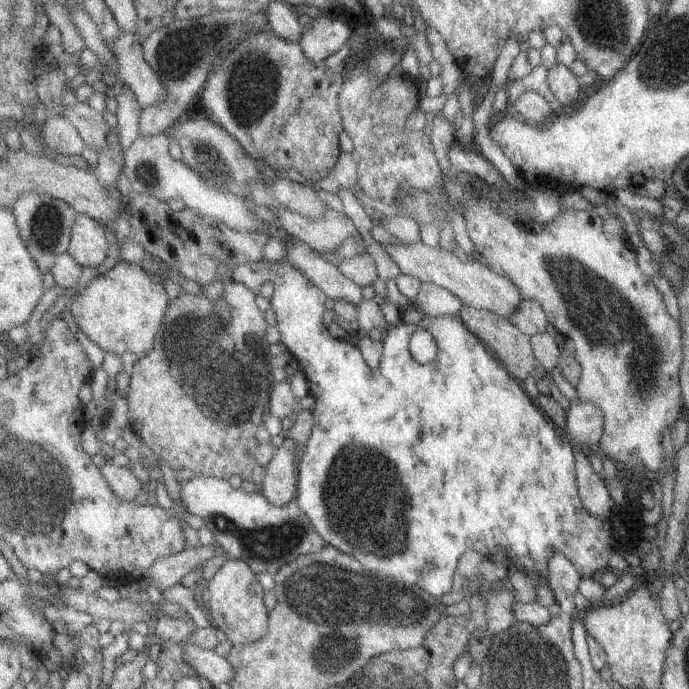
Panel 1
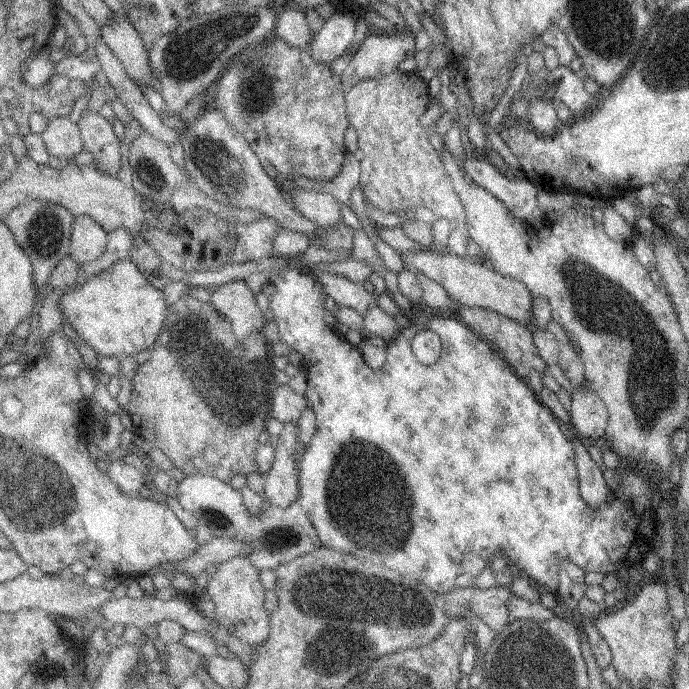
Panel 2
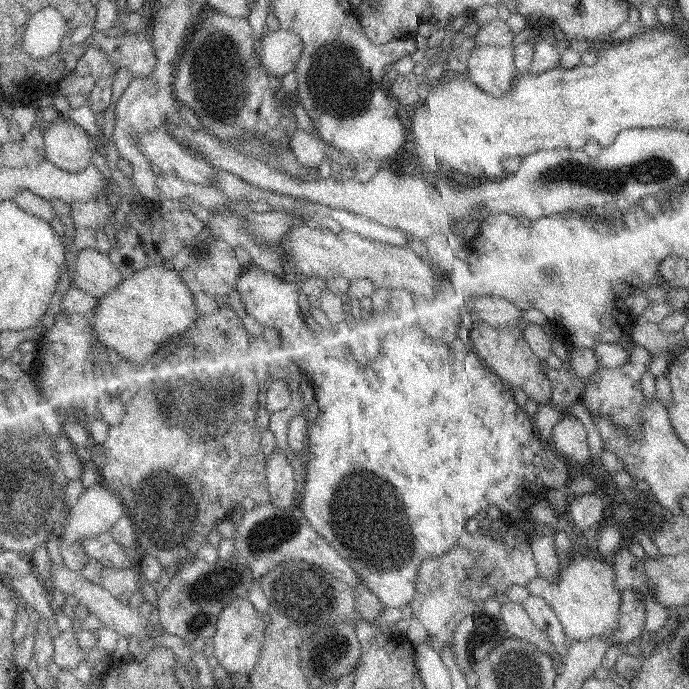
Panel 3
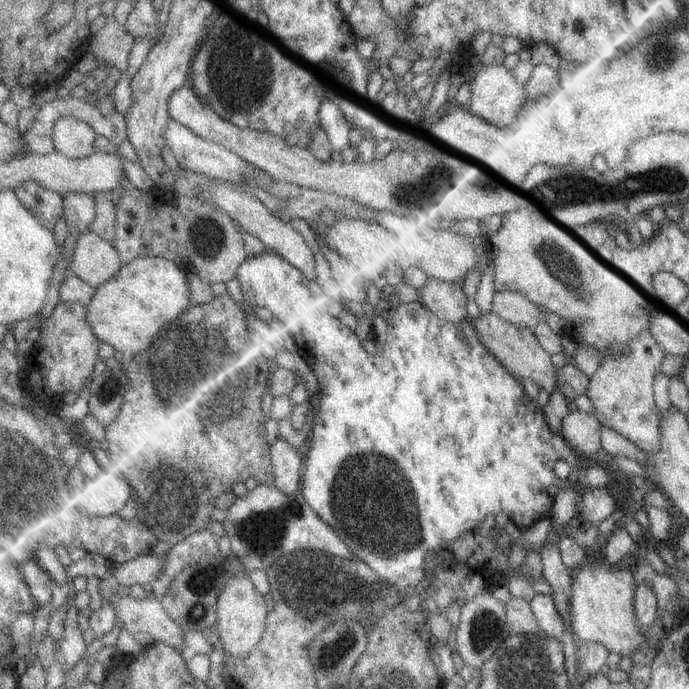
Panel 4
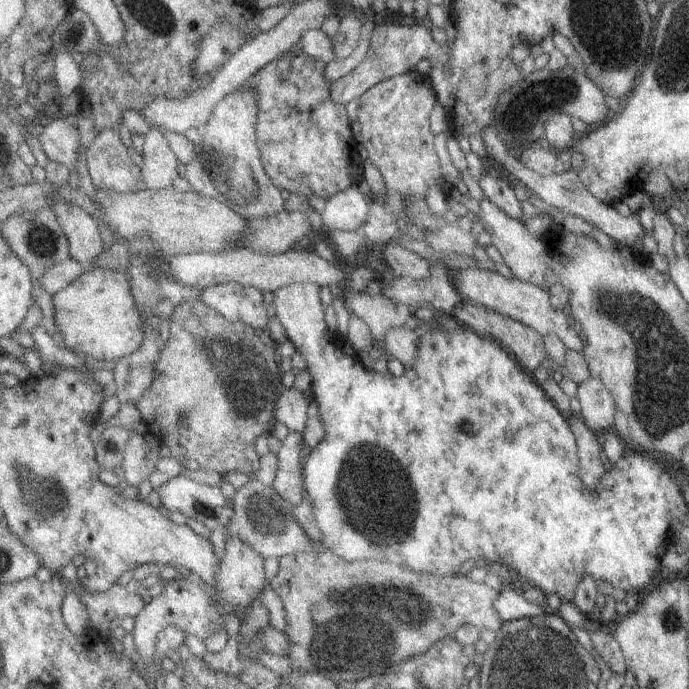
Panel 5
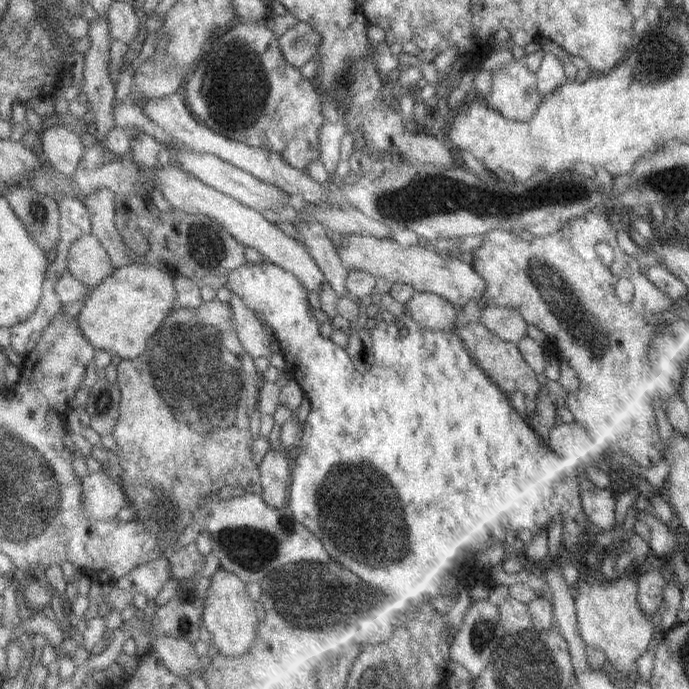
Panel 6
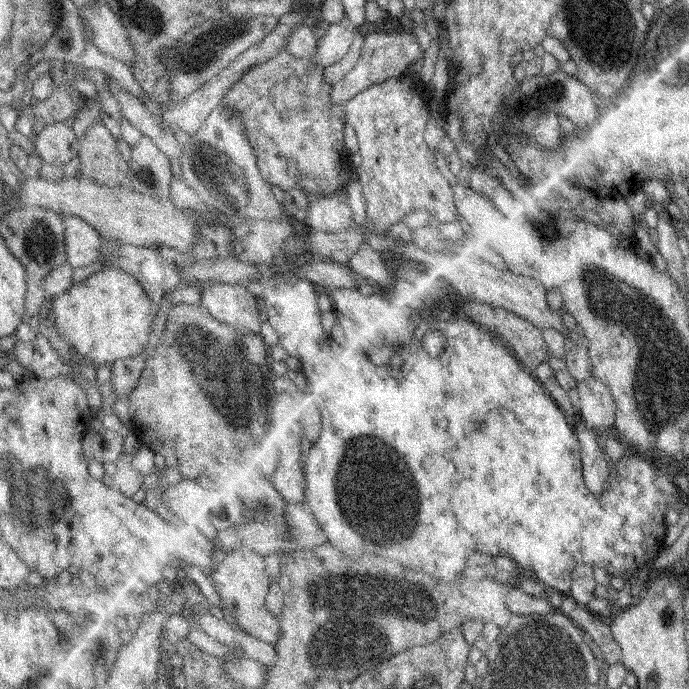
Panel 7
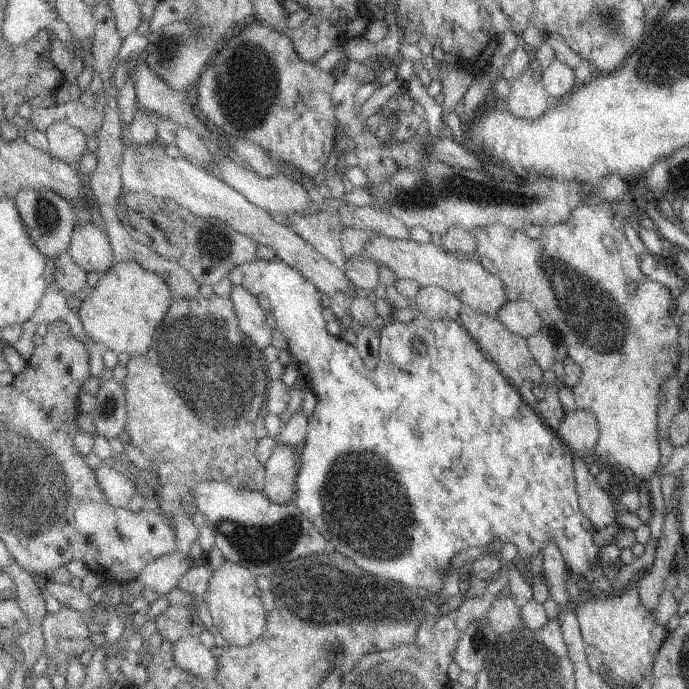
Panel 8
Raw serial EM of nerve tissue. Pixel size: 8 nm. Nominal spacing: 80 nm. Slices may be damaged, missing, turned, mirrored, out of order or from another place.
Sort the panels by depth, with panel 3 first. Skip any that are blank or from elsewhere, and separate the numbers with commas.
3, 4, 6, 8, 1, 2, 7, 5

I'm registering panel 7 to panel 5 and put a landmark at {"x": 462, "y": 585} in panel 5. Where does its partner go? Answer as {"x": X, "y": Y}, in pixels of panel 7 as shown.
{"x": 466, "y": 581}

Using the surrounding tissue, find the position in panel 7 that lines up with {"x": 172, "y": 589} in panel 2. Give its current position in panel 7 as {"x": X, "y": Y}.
{"x": 176, "y": 585}

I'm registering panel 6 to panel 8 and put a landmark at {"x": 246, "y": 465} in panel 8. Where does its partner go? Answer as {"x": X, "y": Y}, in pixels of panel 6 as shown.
{"x": 241, "y": 470}

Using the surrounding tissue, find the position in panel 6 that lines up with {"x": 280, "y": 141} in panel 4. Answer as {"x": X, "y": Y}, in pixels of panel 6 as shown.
{"x": 271, "y": 154}

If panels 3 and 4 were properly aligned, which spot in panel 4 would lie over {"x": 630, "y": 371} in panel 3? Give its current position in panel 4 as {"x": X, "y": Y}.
{"x": 639, "y": 366}

